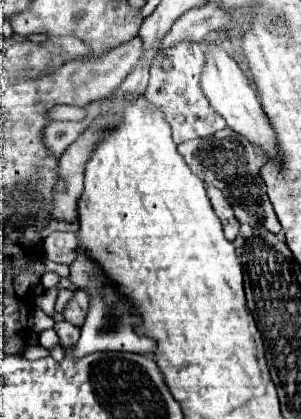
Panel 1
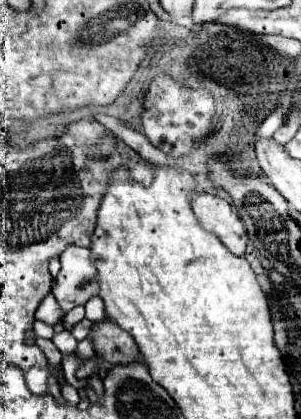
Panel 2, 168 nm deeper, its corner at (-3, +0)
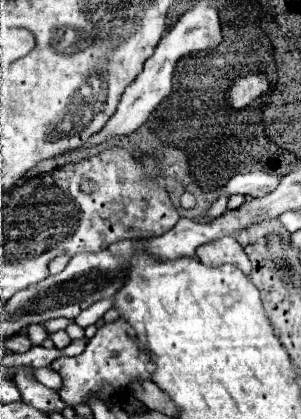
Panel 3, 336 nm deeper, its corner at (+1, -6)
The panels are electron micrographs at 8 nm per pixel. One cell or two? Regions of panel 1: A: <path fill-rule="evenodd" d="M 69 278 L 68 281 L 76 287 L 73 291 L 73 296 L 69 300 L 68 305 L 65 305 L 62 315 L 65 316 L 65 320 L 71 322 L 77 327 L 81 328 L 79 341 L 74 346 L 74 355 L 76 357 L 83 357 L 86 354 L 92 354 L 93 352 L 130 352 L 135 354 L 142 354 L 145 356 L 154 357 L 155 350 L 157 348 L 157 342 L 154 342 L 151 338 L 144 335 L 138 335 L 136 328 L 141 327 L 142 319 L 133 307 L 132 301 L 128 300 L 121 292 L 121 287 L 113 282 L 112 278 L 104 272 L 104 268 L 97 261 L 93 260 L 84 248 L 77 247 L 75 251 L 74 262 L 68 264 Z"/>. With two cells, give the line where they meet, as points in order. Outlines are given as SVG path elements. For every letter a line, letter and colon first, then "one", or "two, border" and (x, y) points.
A: two, border (76, 289), (82, 289), (89, 296), (86, 314), (80, 327)

